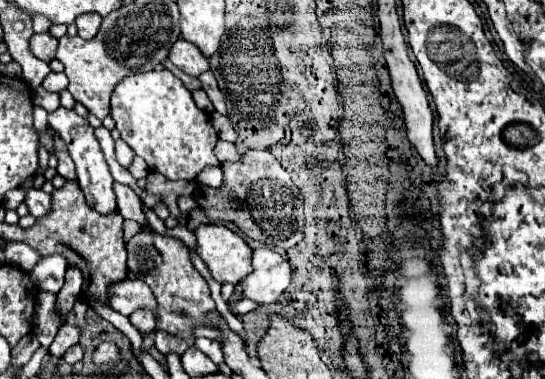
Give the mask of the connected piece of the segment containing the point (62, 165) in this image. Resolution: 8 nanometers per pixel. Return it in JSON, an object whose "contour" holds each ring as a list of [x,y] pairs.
{"contour":[[[55,138],[55,156],[59,158],[59,166],[57,166],[57,172],[69,180],[69,182],[75,182],[77,176],[75,176],[75,166],[73,166],[73,160],[69,158],[69,154],[65,154],[65,150],[61,150],[61,140]]]}

